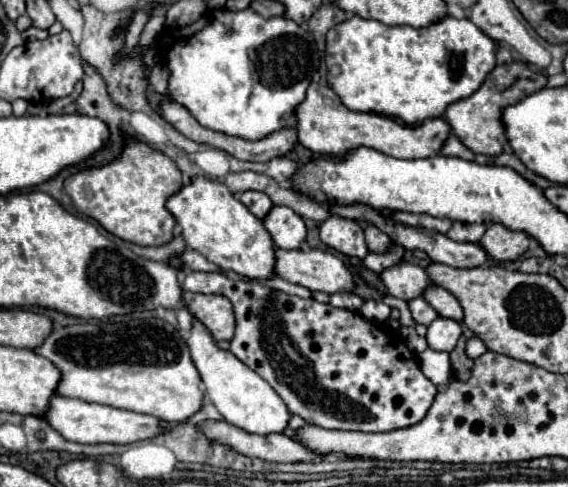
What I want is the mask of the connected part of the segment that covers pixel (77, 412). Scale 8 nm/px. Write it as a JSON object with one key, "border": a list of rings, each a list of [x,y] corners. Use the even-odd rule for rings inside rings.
{"border":[[[52,397],[48,403],[48,409],[44,411],[44,421],[52,425],[64,439],[74,443],[134,443],[142,439],[152,439],[154,435],[162,433],[160,421],[152,415],[142,413],[128,413],[124,409],[98,405],[98,403],[84,403],[78,399],[64,399],[64,397]]]}

